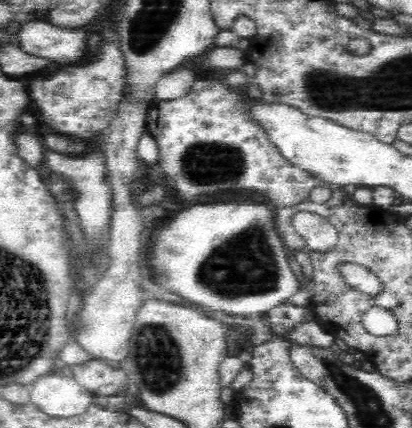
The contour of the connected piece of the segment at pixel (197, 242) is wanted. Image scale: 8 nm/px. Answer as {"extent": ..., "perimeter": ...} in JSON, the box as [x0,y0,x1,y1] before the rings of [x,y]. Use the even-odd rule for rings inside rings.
{"extent":[150,192,301,317],"perimeter":[[[252,192],[234,194],[234,199],[206,199],[200,205],[192,205],[172,218],[155,232],[150,251],[151,264],[155,268],[154,280],[160,279],[162,289],[190,297],[190,301],[210,310],[230,315],[250,317],[272,309],[274,305],[288,301],[299,289],[301,279],[290,270],[285,248],[278,231],[274,231],[272,209],[278,209],[274,201]]]}

